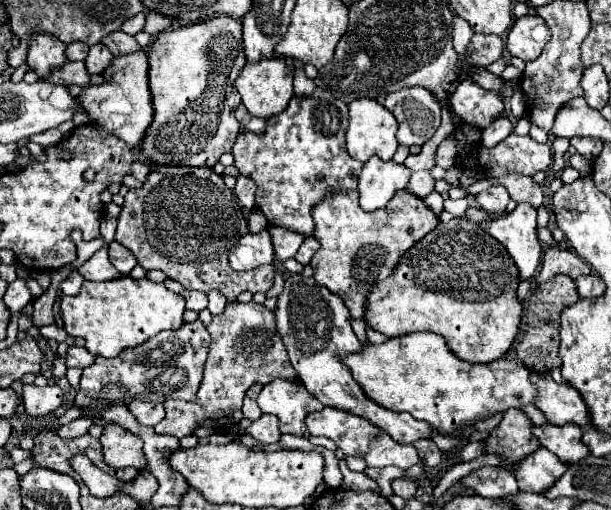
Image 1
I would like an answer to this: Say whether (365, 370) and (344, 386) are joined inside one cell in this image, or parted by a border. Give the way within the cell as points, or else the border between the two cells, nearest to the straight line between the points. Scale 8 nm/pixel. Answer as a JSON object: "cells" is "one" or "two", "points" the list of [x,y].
{"cells":"two","points":[[363,347],[360,351],[345,355],[341,361],[350,369],[351,375],[358,382],[367,399],[372,400],[378,406],[382,406],[382,408]]}

